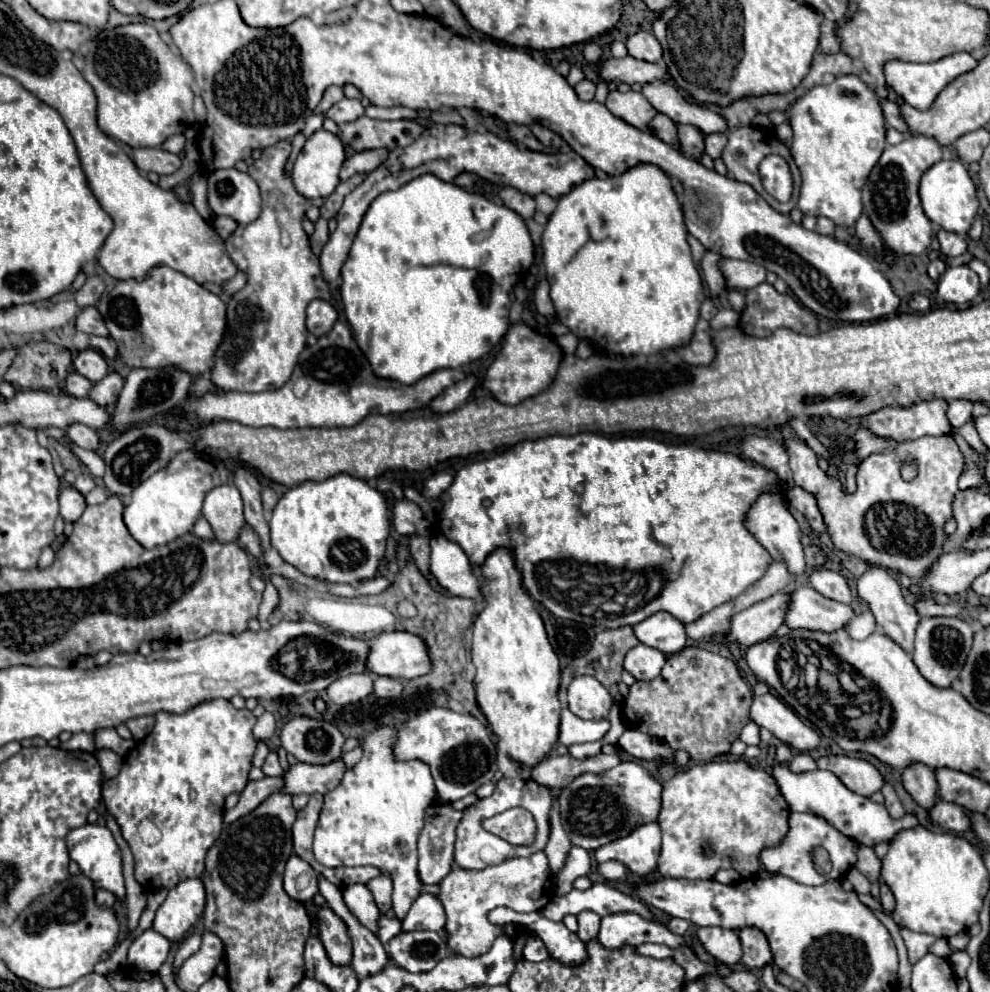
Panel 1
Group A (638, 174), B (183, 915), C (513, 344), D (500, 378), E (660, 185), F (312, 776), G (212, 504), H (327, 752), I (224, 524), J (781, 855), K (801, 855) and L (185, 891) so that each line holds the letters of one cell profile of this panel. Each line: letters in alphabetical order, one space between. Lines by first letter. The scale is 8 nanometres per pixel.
A E
B L
C D
F
G I
H
J K

